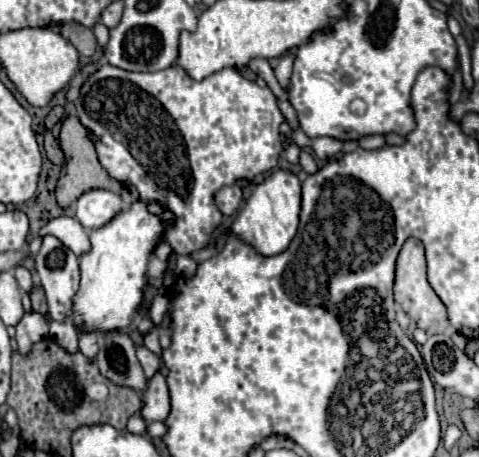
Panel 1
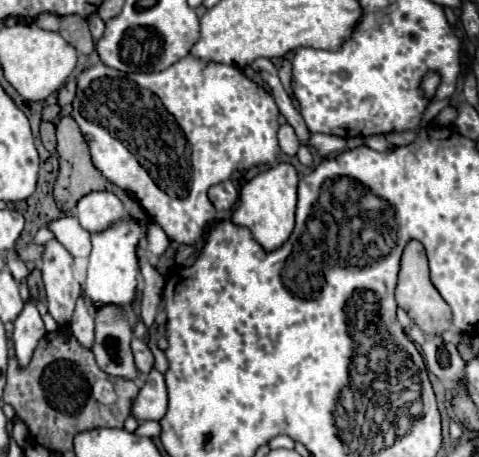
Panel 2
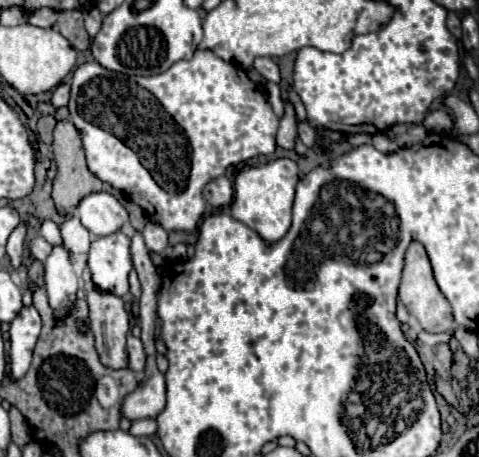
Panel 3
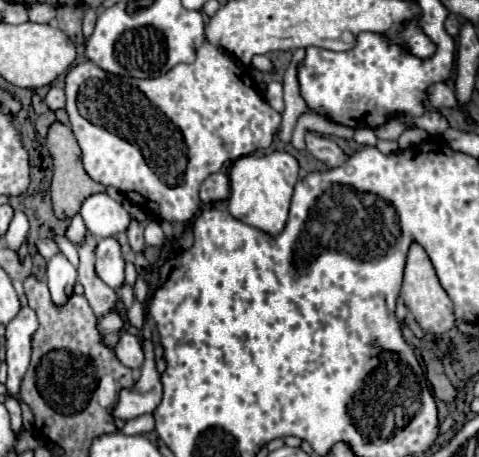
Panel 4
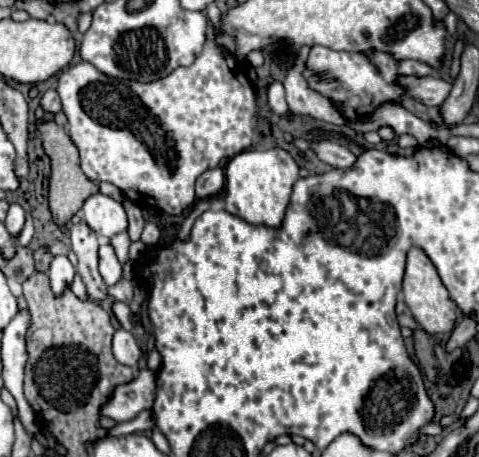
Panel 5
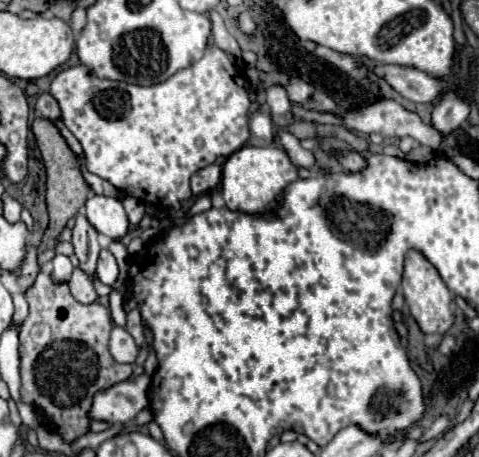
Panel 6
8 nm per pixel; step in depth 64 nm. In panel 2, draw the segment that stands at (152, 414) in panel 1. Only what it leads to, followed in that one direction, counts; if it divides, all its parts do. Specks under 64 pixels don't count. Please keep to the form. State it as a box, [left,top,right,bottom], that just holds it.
[132,368,168,422]

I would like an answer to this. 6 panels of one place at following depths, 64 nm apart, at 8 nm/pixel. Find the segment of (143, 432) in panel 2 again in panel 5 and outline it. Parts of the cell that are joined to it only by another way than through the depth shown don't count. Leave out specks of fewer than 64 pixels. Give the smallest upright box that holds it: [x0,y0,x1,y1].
[108,410,154,436]

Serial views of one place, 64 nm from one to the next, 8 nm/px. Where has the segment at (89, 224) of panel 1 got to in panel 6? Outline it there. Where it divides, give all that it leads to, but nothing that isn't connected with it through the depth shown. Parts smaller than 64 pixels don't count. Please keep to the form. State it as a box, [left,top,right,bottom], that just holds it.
[86,194,128,238]

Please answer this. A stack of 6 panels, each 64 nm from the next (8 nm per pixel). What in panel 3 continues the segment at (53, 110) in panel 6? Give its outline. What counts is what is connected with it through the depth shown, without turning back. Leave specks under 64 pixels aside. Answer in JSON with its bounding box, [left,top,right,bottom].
[50,82,70,108]

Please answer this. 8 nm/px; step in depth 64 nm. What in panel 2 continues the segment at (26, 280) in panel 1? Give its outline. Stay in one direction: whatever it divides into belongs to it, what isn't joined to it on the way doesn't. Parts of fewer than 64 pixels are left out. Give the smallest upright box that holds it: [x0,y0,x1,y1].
[8,250,30,282]

